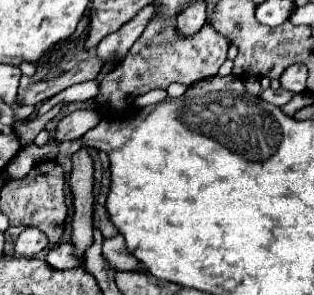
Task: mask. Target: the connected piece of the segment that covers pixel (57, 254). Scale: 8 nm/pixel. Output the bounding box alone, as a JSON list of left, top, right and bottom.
[45,242,85,270]

